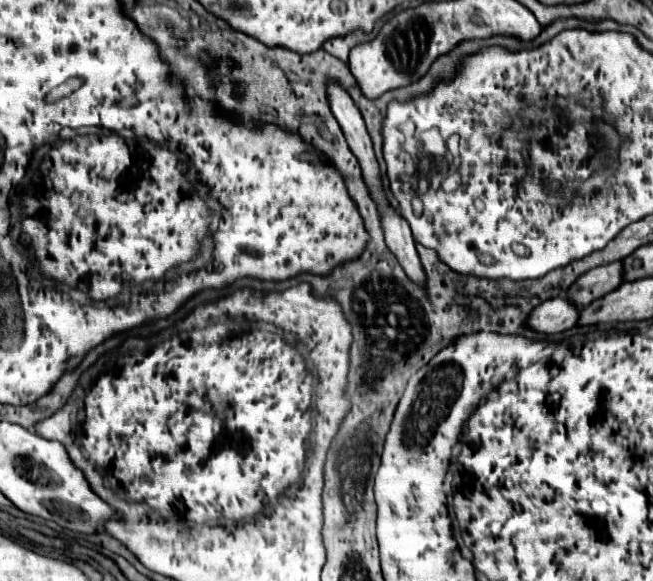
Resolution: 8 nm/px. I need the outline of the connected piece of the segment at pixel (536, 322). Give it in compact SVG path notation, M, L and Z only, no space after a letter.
M555 297L531 313L529 327L539 333L561 333L571 329L579 321L579 315L581 309L573 301L567 301L567 297Z

